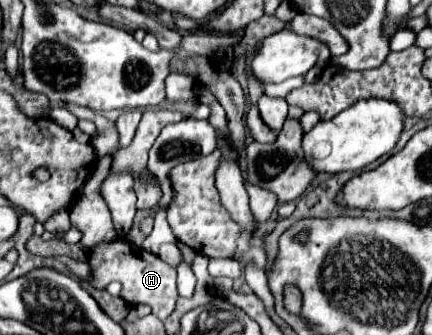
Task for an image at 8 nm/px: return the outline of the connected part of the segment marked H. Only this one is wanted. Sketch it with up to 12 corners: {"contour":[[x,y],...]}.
{"contour":[[118,237],[90,253],[90,283],[166,319],[176,269]]}

